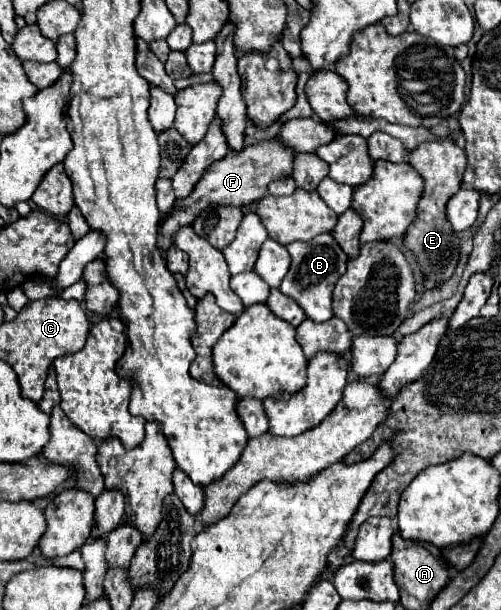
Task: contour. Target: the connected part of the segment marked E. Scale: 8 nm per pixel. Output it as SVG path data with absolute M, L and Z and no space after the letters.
M438 138L432 142L424 142L422 146L418 146L418 150L410 152L408 164L424 180L424 192L416 208L416 220L408 226L402 244L416 256L418 266L424 274L426 288L440 288L454 274L460 260L460 244L456 232L448 222L446 202L460 190L462 174L466 168L466 154L450 138Z

